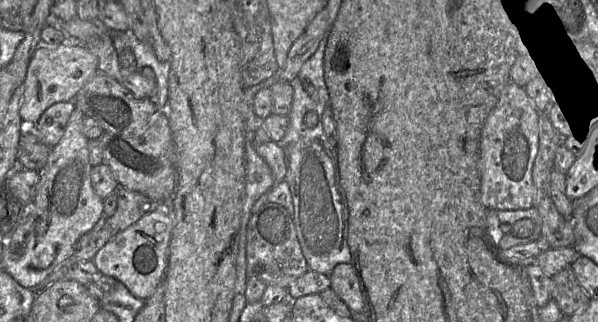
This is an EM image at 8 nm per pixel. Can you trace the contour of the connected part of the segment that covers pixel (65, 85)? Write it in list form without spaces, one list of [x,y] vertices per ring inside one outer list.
[[[68,41],[57,47],[41,45],[30,60],[23,84],[20,117],[26,124],[26,131],[30,131],[44,111],[53,104],[74,101],[78,92],[97,72],[99,72],[97,56],[75,41]]]

